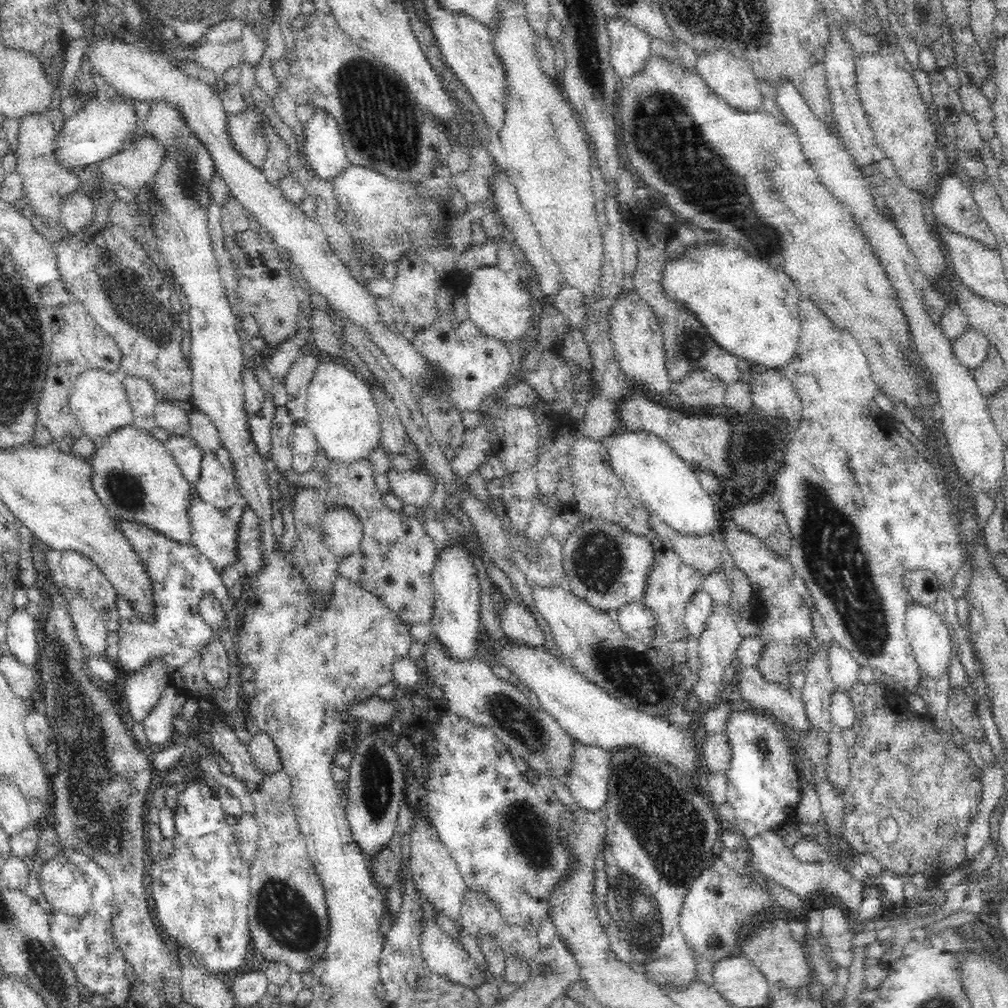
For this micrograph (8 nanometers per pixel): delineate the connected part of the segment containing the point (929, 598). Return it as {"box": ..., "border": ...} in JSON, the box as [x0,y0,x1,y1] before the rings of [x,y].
{"box":[903,568,940,606],"border":[[[912,568],[903,575],[903,585],[916,603],[933,606],[937,601],[940,580],[937,573],[926,568]]]}

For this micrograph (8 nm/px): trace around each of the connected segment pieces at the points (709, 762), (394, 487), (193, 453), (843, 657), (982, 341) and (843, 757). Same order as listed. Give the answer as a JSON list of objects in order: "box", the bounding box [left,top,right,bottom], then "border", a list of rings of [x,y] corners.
[{"box":[703,729,733,773],"border":[[[727,729],[708,734],[703,743],[704,766],[708,773],[727,772],[733,760],[733,748]]]},{"box":[388,468,434,510],"border":[[[392,468],[388,474],[391,492],[403,500],[403,504],[416,507],[416,510],[432,508],[430,503],[434,485],[427,474],[416,474],[408,471],[399,473]]]},{"box":[164,435,203,485],"border":[[[170,435],[164,442],[178,462],[184,477],[195,485],[201,476],[203,450],[187,435]]]},{"box":[829,641,861,691],"border":[[[836,641],[829,646],[829,663],[829,673],[837,690],[848,691],[857,683],[856,676],[861,665]]]},{"box":[951,327,989,371],"border":[[[970,327],[951,341],[951,348],[958,363],[971,371],[986,359],[989,343],[986,336]]]},{"box":[825,725,851,800],"border":[[[832,725],[828,732],[831,752],[827,756],[828,763],[825,765],[826,779],[832,785],[832,792],[836,793],[839,800],[843,800],[842,796],[851,781],[848,775],[848,748],[844,745],[841,730],[840,726]]]}]

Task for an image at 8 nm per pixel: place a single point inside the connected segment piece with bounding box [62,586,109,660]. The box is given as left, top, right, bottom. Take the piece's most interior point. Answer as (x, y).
(92, 632)

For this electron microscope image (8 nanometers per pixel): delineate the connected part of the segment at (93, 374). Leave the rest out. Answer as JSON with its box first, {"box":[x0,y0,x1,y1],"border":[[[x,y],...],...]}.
{"box":[69,370,134,448],"border":[[[102,370],[84,372],[76,379],[74,390],[70,394],[69,408],[78,422],[77,432],[86,434],[88,440],[95,444],[96,448],[109,441],[113,432],[132,425],[134,420],[134,409],[128,401],[122,382],[116,374]]]}

